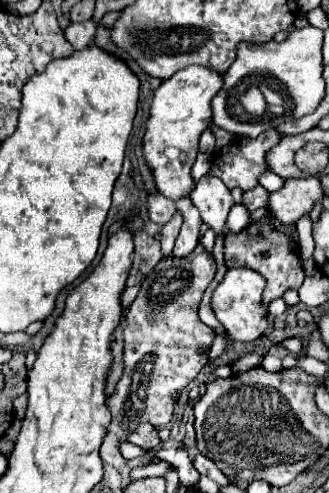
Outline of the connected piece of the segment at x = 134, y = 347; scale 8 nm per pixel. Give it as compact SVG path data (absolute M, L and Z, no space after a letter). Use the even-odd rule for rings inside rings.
M198 244L192 256L168 256L144 278L142 288L124 318L124 372L114 394L108 398L112 424L102 444L104 464L110 464L120 472L130 472L134 464L150 464L150 460L126 460L118 444L126 442L128 434L144 422L154 428L166 426L172 420L174 394L184 390L208 362L208 350L216 334L198 318L198 306L214 276L216 260L202 244Z

